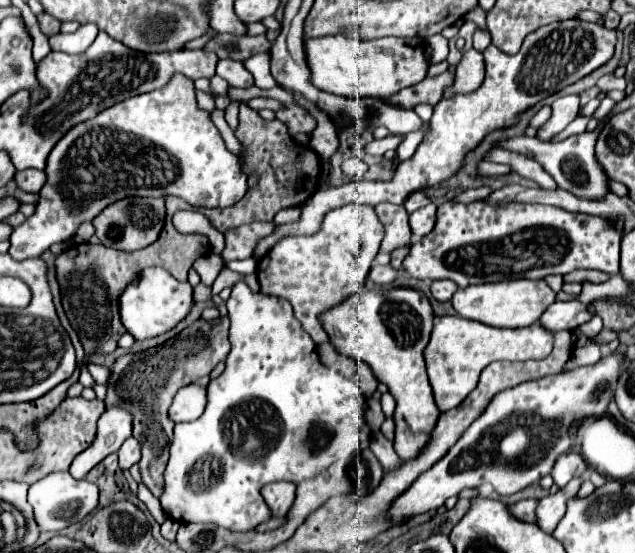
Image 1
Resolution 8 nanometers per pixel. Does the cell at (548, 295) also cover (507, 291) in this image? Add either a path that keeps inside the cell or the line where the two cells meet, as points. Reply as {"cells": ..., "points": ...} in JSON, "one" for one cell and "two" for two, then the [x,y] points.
{"cells":"one","points":[[528,293]]}

